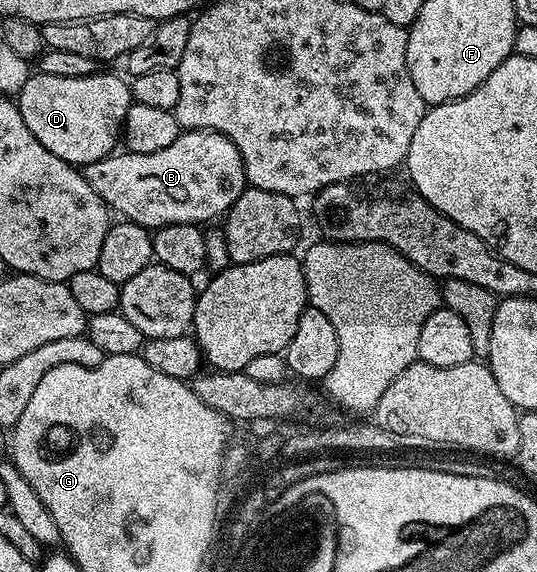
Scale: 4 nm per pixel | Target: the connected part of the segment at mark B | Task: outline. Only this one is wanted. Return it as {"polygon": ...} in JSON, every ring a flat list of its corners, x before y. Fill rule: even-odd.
{"polygon":[[183,131,166,149,156,153,133,154,121,151,107,155,103,159,86,164,83,175,92,185,93,191,118,213,124,220,139,224,148,229,158,229,165,224,206,224,215,217,226,214,237,197,247,186,247,174,244,173,244,162,237,152,237,147,229,137,216,131]]}

